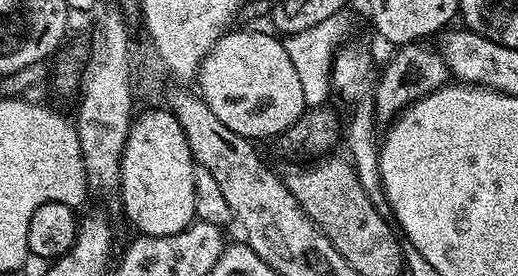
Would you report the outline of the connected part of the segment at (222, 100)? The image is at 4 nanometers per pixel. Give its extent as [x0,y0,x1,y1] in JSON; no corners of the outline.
[197,30,308,141]

